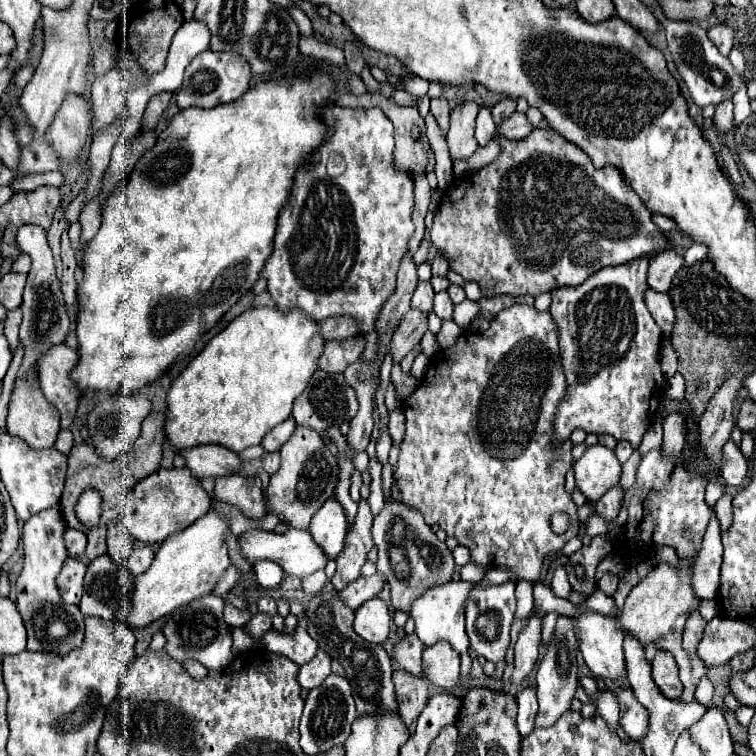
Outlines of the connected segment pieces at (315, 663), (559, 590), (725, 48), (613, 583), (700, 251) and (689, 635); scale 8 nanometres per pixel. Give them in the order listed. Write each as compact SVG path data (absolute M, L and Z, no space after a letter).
M318 650L316 656L298 668L296 680L300 680L300 686L304 690L312 690L324 682L324 678L330 674L330 656L324 650Z
M562 564L556 566L552 582L550 582L550 588L552 588L554 596L558 596L558 598L568 598L568 594L572 592L572 588L568 584L568 578L566 578L566 570L564 570Z
M716 24L708 30L708 38L716 44L716 48L720 50L722 56L728 56L730 48L732 48L732 40L734 40L734 32L730 26L726 24Z
M606 572L598 580L598 590L604 592L606 596L614 596L616 588L618 588L618 576L616 574Z
M694 242L694 244L692 244L688 250L686 250L686 254L684 254L684 260L686 260L686 264L688 264L688 266L692 266L694 262L702 260L706 254L708 254L706 246L704 246L704 244L698 244L698 242Z
M698 610L692 612L688 617L683 631L682 646L688 654L694 654L696 652L696 644L700 642L700 636L704 632L704 624L706 620L701 616Z

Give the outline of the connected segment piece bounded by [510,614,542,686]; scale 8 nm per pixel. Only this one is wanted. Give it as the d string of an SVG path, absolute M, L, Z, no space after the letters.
M532 614L514 644L514 672L510 676L510 684L514 684L514 686L518 686L532 672L532 668L536 664L538 644L542 640L540 624L542 624L542 618Z

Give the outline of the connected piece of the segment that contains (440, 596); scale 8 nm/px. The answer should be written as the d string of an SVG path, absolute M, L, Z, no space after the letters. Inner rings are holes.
M448 582L442 584L440 588L430 588L428 592L424 592L424 596L420 596L414 606L410 616L416 622L416 634L418 638L430 646L434 642L446 640L450 642L450 646L456 652L468 652L468 636L464 630L464 600L468 594L468 584L466 582Z

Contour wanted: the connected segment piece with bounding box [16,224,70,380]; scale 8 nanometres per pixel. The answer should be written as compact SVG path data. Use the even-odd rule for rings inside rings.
M24 224L16 230L16 244L18 248L32 258L32 268L28 272L26 288L24 288L24 302L22 302L22 326L20 326L20 344L24 346L24 358L20 364L20 370L16 374L16 380L22 376L28 376L28 370L34 368L38 374L38 360L42 354L46 354L52 346L62 344L70 332L70 318L64 306L64 296L60 290L60 282L56 278L54 270L54 258L52 250L46 242L46 232L44 228L36 224Z

